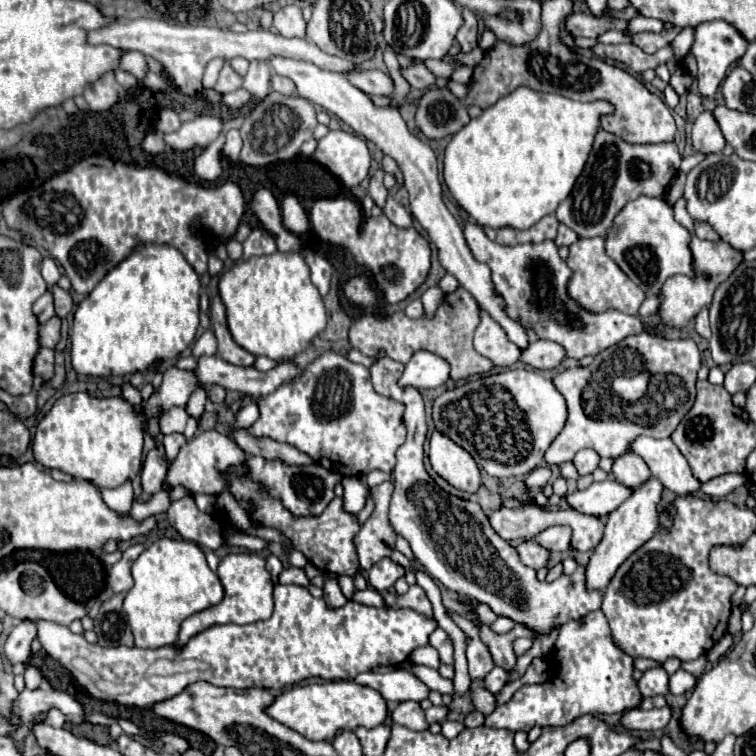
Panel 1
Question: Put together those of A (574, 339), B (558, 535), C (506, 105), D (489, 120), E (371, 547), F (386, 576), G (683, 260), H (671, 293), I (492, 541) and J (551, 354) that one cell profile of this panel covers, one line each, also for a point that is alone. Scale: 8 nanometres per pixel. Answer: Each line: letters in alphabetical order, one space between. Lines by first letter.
A
B
C D
E
F
G
H
I
J

